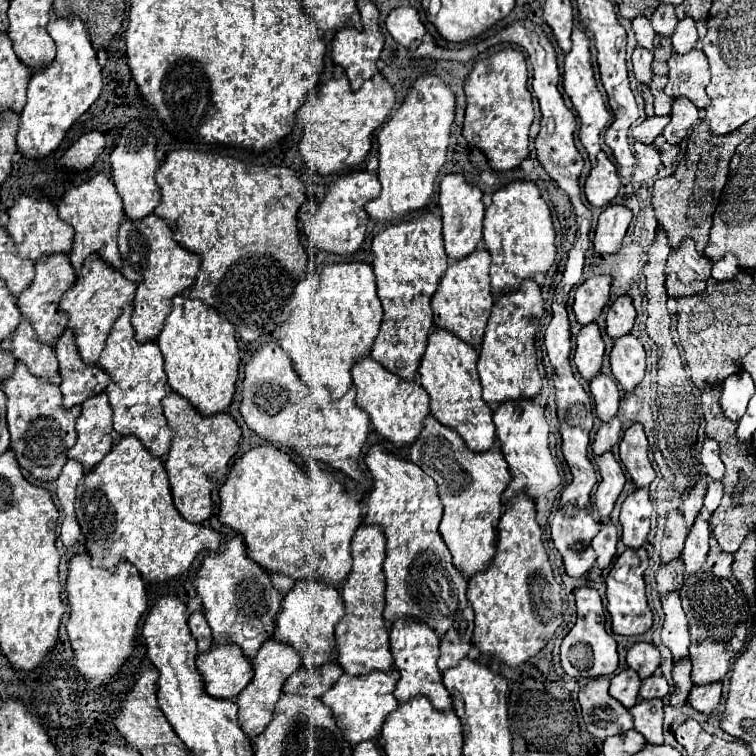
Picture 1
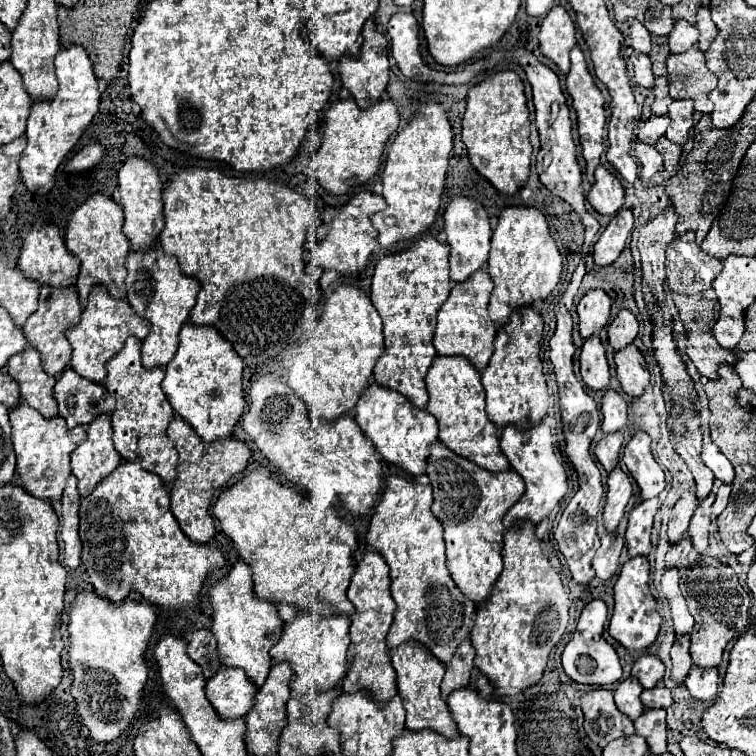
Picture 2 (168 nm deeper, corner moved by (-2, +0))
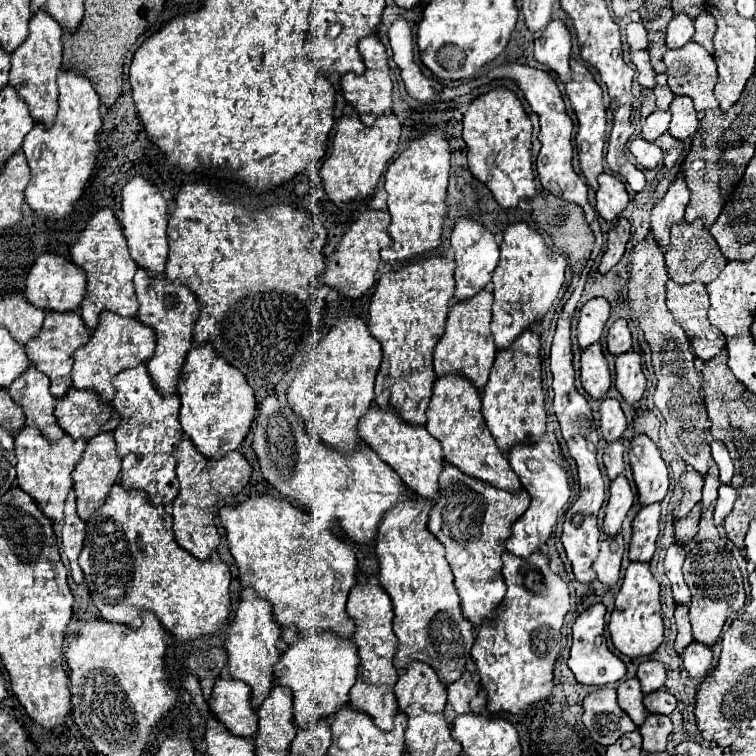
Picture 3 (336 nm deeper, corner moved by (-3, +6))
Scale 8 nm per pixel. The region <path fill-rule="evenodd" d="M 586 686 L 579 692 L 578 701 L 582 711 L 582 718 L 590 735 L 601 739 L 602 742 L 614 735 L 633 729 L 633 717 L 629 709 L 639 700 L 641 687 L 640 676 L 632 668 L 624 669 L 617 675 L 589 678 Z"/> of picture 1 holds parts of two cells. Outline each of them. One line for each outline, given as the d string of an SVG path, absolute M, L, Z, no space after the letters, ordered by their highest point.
M632 668L624 669L617 675L613 674L610 677L610 694L628 710L634 707L639 700L640 687L640 676Z
M609 676L589 678L578 696L587 731L602 742L634 727L629 710L610 694L609 681Z

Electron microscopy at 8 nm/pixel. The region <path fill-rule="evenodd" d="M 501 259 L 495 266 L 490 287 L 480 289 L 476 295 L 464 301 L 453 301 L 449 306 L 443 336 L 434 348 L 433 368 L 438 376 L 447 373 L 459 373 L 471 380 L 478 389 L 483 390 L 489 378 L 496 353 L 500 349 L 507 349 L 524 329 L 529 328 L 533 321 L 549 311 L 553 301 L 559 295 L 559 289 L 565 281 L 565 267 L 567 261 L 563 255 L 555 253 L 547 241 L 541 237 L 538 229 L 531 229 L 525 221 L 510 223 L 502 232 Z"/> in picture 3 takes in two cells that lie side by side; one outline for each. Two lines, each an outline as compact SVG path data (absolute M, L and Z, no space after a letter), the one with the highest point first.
M525 221L510 223L502 235L501 259L490 285L494 295L490 329L498 350L507 349L537 317L548 313L565 281L567 267L565 257L555 253L538 229L531 229Z
M488 287L480 289L470 299L453 301L450 304L443 336L435 345L433 353L433 368L436 375L459 373L471 380L478 389L483 390L498 352L490 329L493 299L491 287Z

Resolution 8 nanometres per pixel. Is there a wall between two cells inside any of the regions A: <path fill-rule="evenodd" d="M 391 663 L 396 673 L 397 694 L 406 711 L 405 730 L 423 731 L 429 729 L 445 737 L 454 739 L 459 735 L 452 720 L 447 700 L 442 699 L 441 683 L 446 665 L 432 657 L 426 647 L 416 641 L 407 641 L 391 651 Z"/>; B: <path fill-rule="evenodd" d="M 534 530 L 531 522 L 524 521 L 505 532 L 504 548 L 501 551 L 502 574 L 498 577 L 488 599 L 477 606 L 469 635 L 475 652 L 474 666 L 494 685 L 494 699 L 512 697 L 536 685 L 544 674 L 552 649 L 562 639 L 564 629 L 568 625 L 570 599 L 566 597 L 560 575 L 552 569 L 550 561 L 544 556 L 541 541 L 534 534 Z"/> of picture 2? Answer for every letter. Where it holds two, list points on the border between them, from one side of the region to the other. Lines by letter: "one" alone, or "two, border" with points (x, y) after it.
A: one
B: one

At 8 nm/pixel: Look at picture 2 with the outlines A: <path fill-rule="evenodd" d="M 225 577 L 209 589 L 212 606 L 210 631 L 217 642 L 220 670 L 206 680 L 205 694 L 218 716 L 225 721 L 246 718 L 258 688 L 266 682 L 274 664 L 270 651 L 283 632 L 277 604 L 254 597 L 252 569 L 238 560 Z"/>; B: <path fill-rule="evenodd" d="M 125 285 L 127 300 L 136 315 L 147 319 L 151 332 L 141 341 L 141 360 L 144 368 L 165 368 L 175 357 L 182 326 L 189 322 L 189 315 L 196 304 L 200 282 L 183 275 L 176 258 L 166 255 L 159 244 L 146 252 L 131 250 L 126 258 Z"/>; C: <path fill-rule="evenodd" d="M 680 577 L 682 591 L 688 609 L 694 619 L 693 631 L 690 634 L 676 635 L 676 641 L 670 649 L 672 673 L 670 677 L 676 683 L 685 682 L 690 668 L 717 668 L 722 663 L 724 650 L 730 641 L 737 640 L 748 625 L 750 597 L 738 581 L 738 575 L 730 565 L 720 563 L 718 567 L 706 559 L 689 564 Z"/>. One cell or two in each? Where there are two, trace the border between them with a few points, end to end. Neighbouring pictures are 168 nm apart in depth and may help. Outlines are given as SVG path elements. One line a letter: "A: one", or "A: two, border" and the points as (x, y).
A: two, border (221, 666), (227, 665), (240, 668), (257, 688)
B: one
C: two, border (689, 634), (688, 650), (693, 665)

